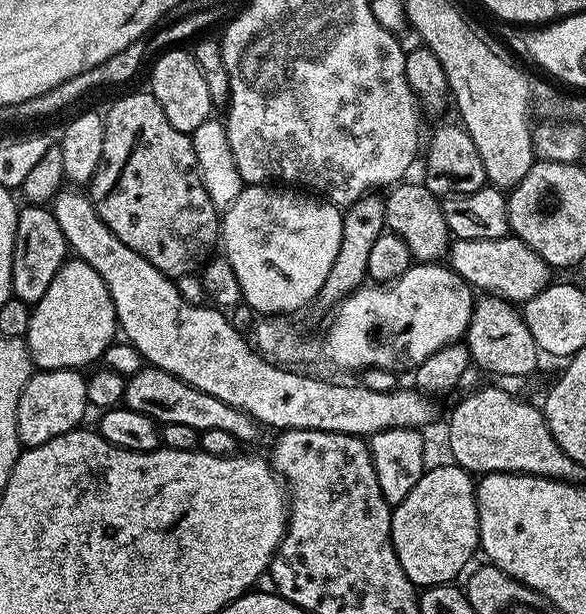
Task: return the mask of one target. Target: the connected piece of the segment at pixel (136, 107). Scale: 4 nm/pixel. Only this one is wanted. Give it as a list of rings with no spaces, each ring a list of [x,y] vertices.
[[[149,92],[126,94],[123,98],[116,99],[111,104],[110,111],[105,111],[104,117],[106,120],[104,124],[104,152],[100,156],[100,164],[96,168],[93,180],[88,183],[90,202],[96,208],[100,220],[104,220],[104,224],[108,224],[108,228],[112,228],[112,232],[116,232],[116,240],[128,244],[128,248],[132,248],[132,252],[140,252],[140,256],[144,256],[144,260],[148,260],[148,264],[152,264],[152,268],[164,272],[169,278],[177,280],[201,271],[215,253],[214,245],[215,248],[219,245],[220,214],[202,183],[202,177],[198,171],[198,161],[196,160],[196,148],[192,148],[190,135],[172,128],[168,116],[164,116],[164,108],[160,108],[160,104],[154,99],[154,95]]]

